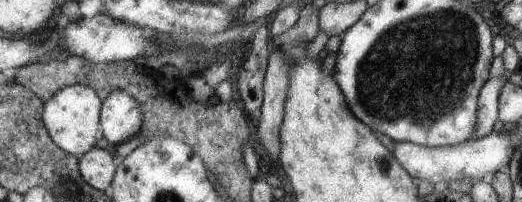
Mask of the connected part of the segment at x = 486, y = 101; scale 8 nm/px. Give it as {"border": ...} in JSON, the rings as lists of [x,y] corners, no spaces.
{"border":[[[502,76],[488,79],[482,85],[478,93],[478,111],[477,111],[477,130],[474,131],[473,137],[467,140],[479,139],[485,137],[489,132],[493,122],[498,114],[498,95],[501,87],[504,86]]]}

